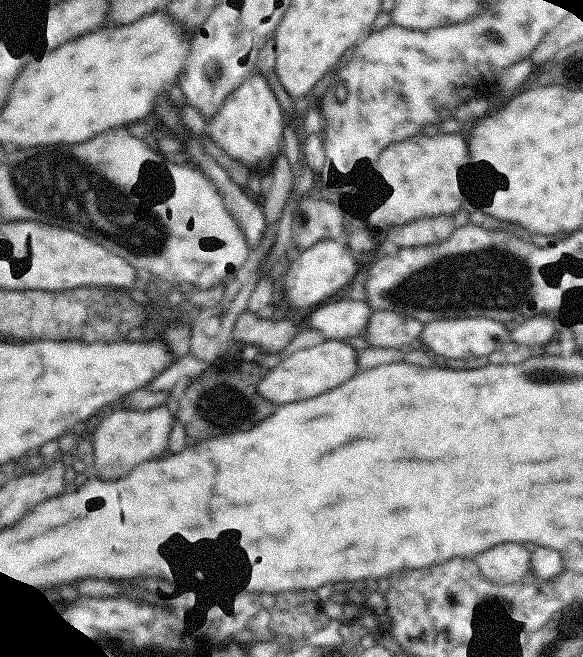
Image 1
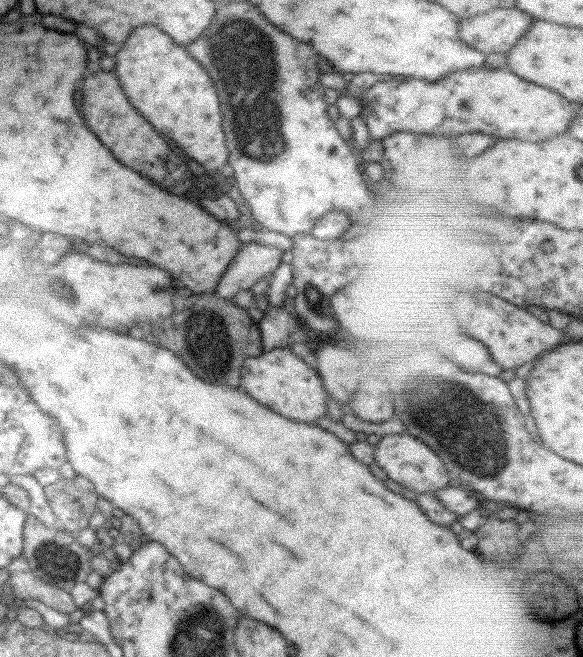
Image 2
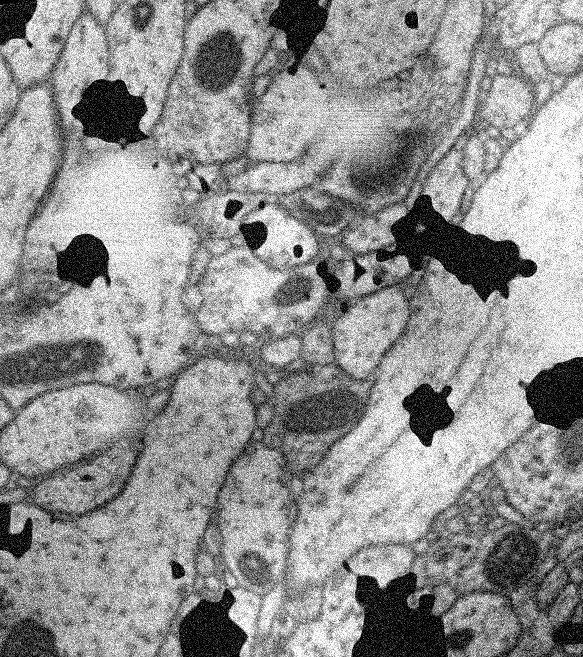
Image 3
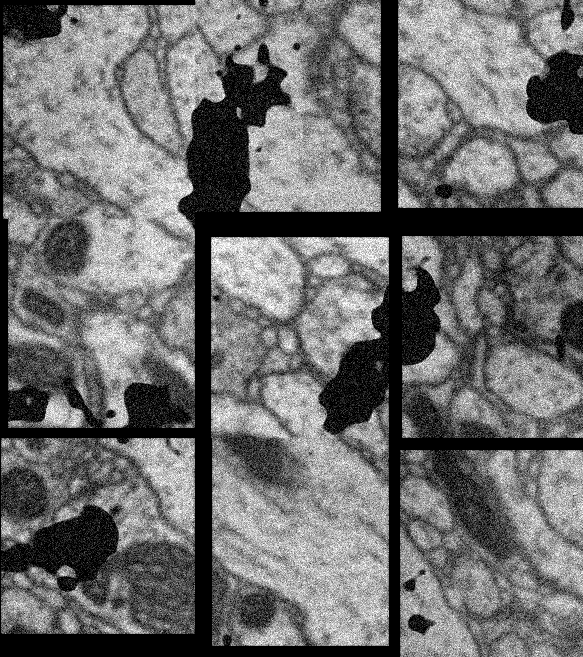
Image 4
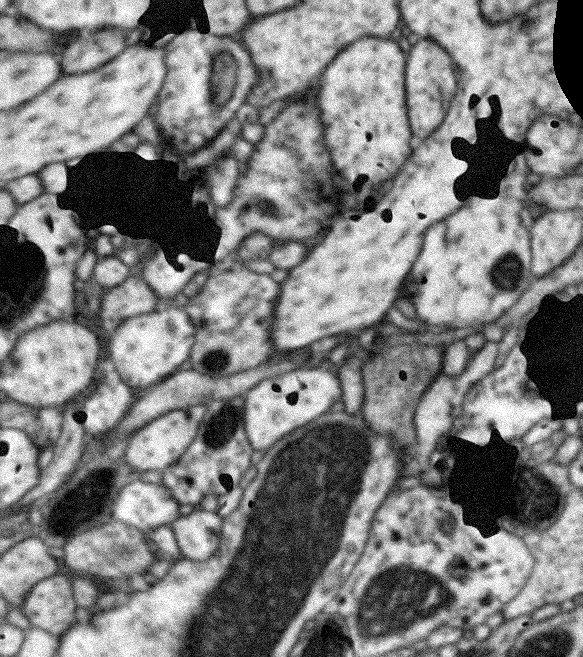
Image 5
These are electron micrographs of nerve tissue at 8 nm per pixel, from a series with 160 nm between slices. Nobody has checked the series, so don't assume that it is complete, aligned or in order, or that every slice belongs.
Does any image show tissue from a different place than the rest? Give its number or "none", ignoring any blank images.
none

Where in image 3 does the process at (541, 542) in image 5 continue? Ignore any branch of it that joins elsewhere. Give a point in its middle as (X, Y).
(539, 634)

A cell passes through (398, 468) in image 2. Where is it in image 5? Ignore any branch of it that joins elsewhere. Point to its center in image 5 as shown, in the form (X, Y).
(145, 504)

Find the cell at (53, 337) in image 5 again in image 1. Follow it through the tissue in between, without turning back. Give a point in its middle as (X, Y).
(411, 184)

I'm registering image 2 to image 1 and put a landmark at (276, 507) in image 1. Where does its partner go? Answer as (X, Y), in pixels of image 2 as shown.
(144, 429)

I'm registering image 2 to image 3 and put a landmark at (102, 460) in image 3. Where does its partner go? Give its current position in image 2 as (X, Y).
(147, 140)

